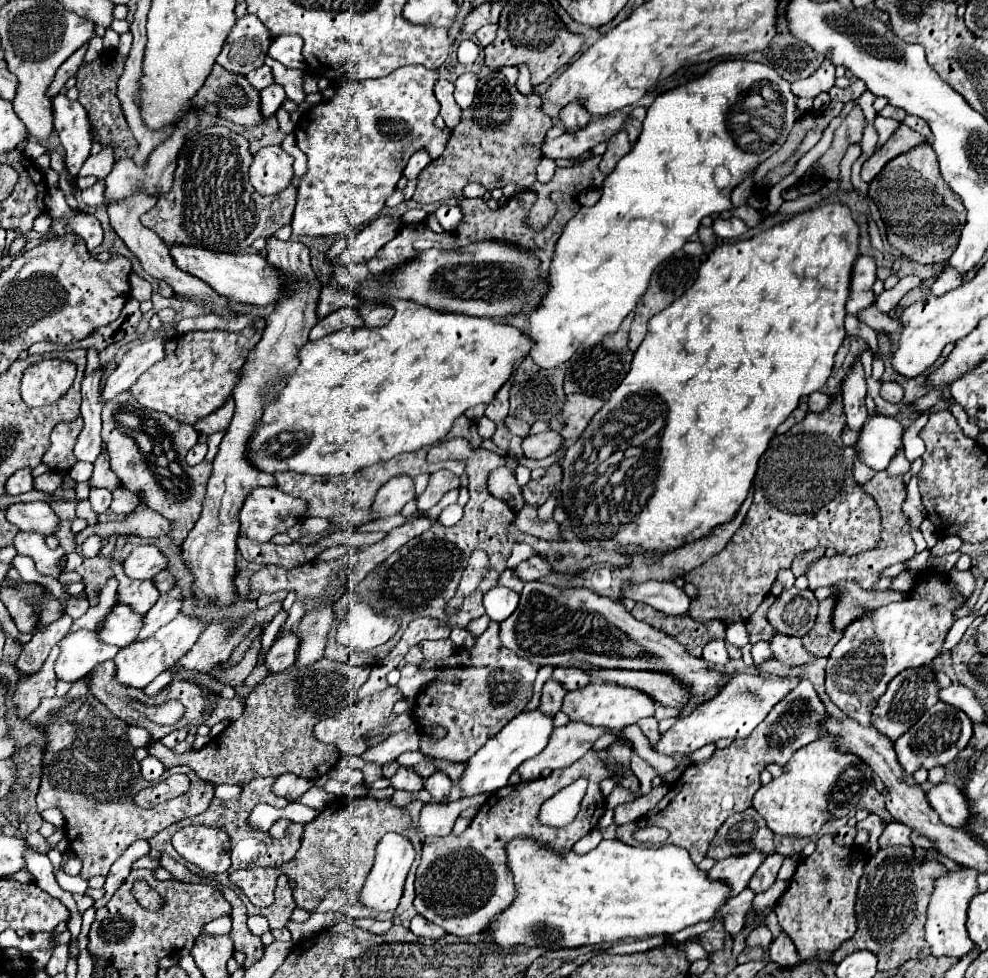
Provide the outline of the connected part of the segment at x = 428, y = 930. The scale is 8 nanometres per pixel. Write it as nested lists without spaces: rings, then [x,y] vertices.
[[[416,915],[416,917],[410,921],[410,931],[416,933],[416,935],[420,935],[420,937],[430,937],[430,939],[440,939],[442,935],[446,935],[444,929],[440,929],[438,925],[426,921],[426,919],[420,917],[420,915]]]

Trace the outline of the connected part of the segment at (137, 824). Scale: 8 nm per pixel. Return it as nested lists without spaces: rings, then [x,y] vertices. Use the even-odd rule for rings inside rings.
[[[86,679],[72,685],[66,697],[42,699],[40,707],[28,721],[46,729],[48,749],[44,753],[44,775],[36,797],[38,811],[58,806],[65,819],[64,831],[69,846],[82,861],[80,877],[108,875],[110,865],[136,839],[150,839],[168,825],[200,815],[208,809],[214,789],[184,765],[168,769],[168,775],[184,773],[190,777],[188,793],[168,799],[152,809],[134,805],[134,795],[150,783],[140,775],[140,763],[134,757],[134,747],[128,741],[128,725],[112,715],[86,687]],[[82,813],[82,817],[78,817]]]

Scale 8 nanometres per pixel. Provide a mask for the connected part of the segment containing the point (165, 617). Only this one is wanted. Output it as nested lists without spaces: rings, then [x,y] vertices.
[[[174,587],[174,589],[170,589],[170,593],[160,595],[156,605],[146,613],[146,617],[142,621],[142,629],[134,641],[144,641],[144,639],[152,637],[152,633],[156,633],[160,627],[170,623],[180,613],[180,605],[182,605],[180,589]]]

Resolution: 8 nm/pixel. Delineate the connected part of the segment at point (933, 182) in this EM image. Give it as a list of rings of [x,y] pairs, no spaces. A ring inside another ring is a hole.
[[[918,145],[912,151],[892,159],[878,177],[872,179],[868,195],[880,209],[886,223],[886,237],[894,249],[922,265],[946,263],[954,253],[966,213],[960,197],[948,189],[936,165],[936,153],[930,145]]]

